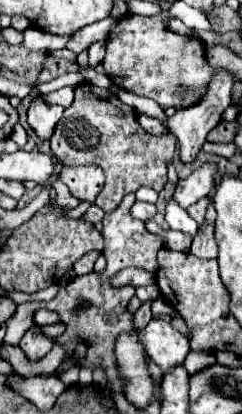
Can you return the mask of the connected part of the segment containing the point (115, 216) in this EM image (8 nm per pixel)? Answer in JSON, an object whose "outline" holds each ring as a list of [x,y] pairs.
{"outline":[[[126,194],[120,206],[108,214],[104,214],[104,228],[102,235],[105,249],[103,255],[106,258],[107,269],[113,269],[113,276],[125,267],[138,267],[148,272],[156,272],[158,268],[157,254],[162,248],[162,240],[154,234],[150,234],[144,226],[144,222],[130,216],[130,206],[134,204],[134,194]]]}

